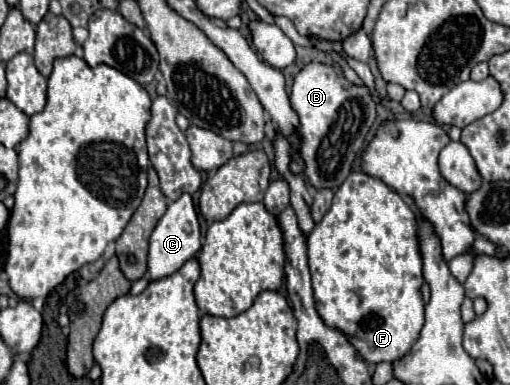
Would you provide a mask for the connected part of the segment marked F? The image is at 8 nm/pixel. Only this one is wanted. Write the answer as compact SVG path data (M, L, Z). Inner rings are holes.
M351 172L335 192L331 210L309 234L307 248L315 304L323 322L343 332L365 362L393 362L405 356L425 322L421 298L423 258L419 250L419 222L413 208L381 180L363 172Z

